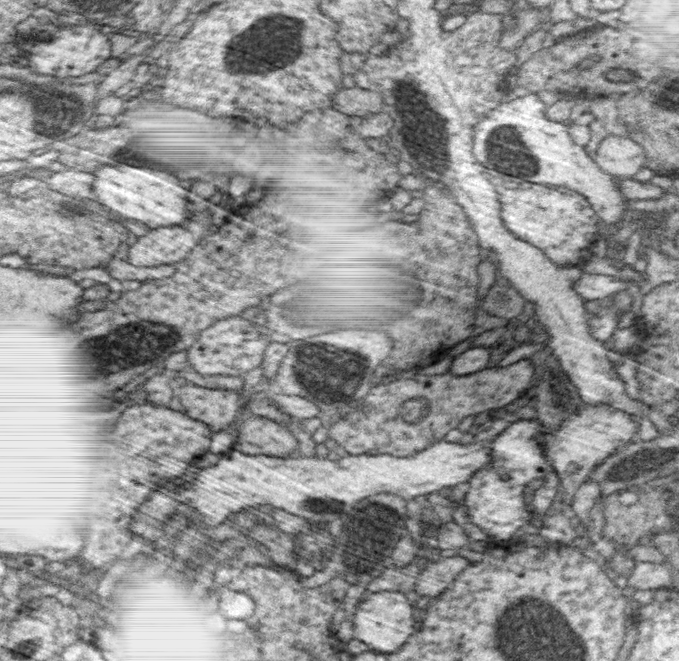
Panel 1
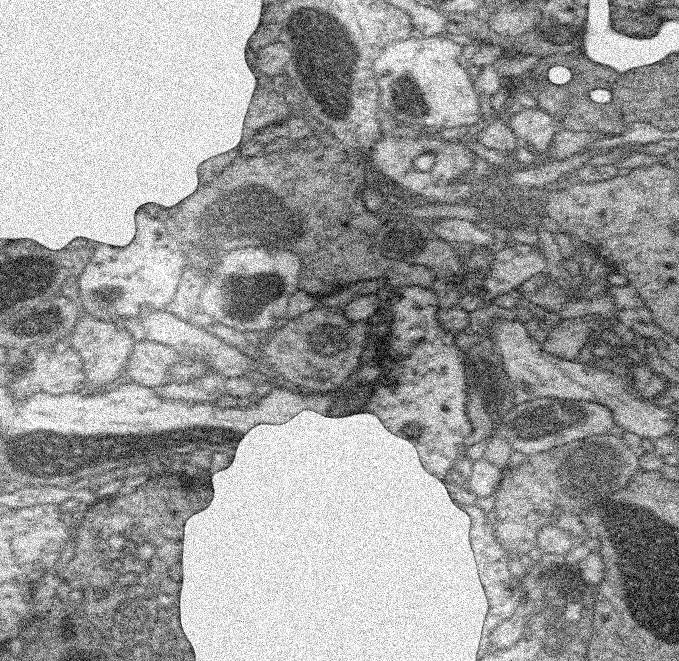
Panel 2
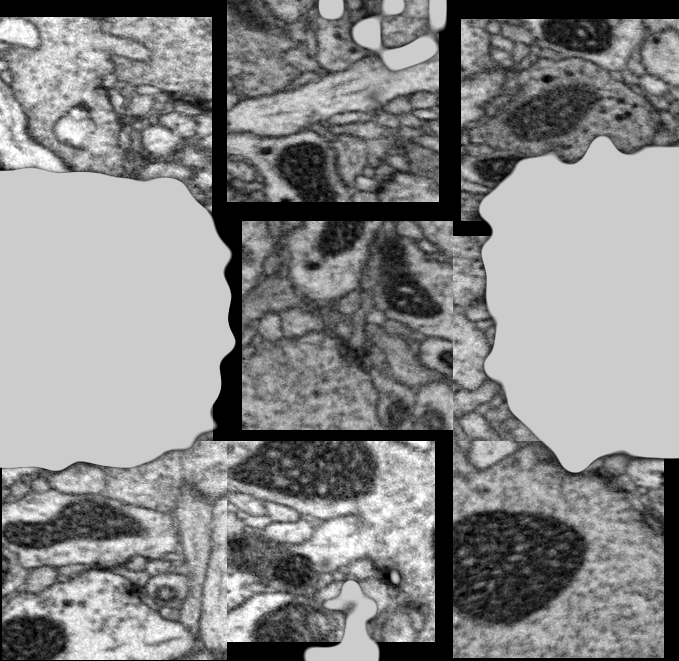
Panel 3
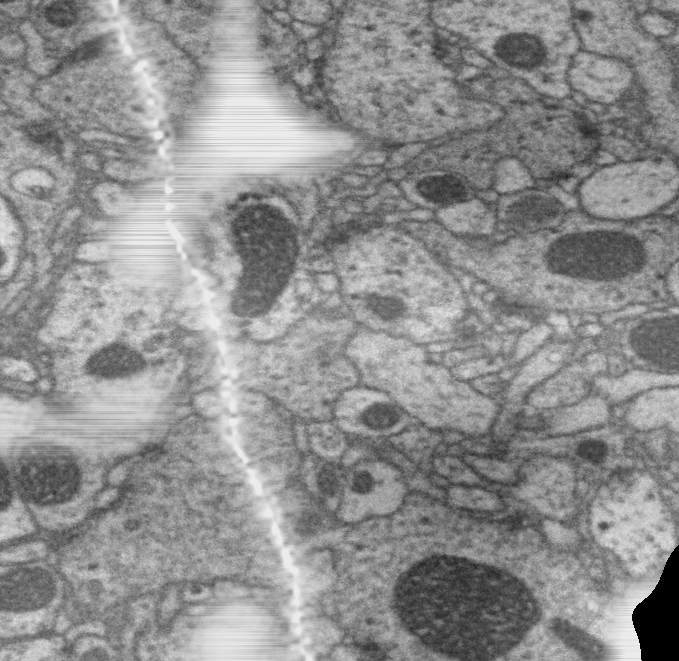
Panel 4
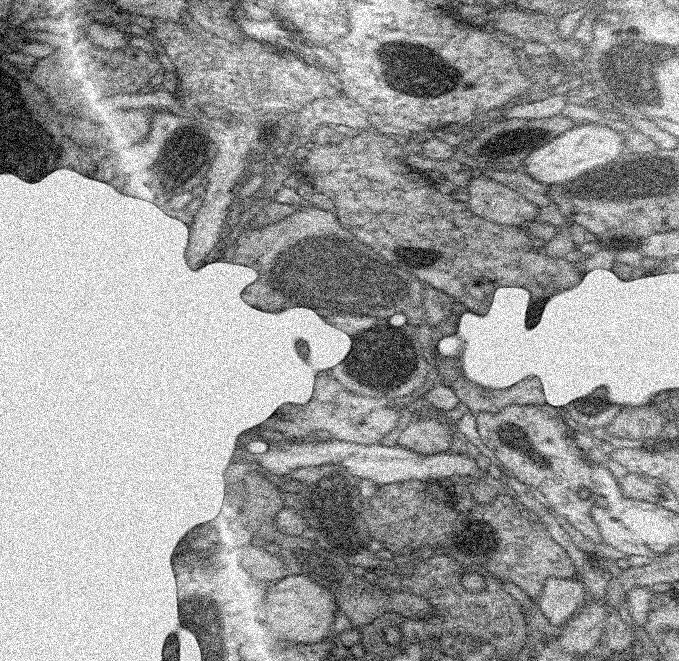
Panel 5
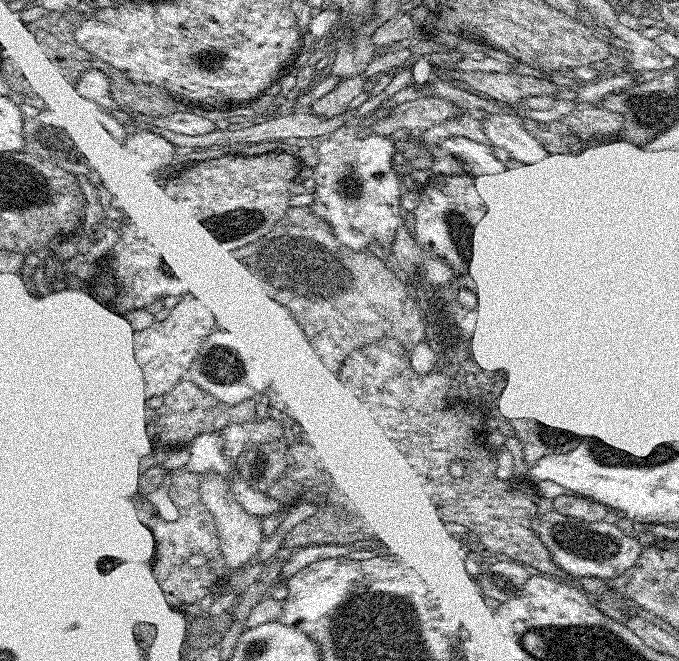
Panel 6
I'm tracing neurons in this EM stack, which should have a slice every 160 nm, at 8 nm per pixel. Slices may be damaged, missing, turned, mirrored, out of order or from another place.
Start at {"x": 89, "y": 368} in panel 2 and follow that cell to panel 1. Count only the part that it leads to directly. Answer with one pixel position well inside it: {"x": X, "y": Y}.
{"x": 217, "y": 409}

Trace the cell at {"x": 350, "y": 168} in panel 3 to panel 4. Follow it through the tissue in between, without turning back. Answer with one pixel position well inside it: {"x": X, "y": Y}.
{"x": 300, "y": 187}

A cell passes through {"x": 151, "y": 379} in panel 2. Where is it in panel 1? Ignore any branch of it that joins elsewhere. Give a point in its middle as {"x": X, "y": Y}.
{"x": 259, "y": 436}

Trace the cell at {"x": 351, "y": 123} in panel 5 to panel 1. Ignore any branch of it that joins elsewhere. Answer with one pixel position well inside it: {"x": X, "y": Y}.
{"x": 360, "y": 102}

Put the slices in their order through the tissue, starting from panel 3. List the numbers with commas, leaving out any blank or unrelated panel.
3, 4, 6, 5, 1, 2

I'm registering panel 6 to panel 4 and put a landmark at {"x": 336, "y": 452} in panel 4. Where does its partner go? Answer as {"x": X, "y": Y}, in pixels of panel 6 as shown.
{"x": 261, "y": 411}

